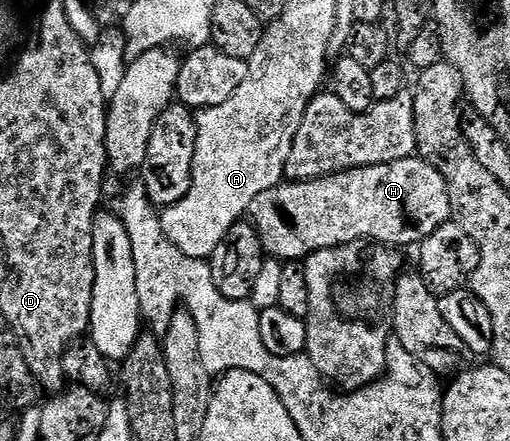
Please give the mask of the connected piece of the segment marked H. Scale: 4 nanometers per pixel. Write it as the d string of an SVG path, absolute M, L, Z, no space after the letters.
M414 155L409 158L398 159L397 161L382 163L381 165L361 166L350 171L338 171L335 175L326 175L320 179L307 179L303 183L296 183L294 181L278 183L273 189L265 189L265 193L260 193L257 197L253 197L249 219L250 222L254 223L255 232L258 233L259 239L263 243L263 250L270 258L272 255L273 258L279 259L278 261L303 261L309 255L316 255L319 251L324 251L330 247L340 247L350 242L366 241L383 243L387 246L394 246L401 249L405 245L412 245L413 247L429 237L431 233L441 228L443 224L452 218L452 215L451 195L445 190L443 173L422 157Z

